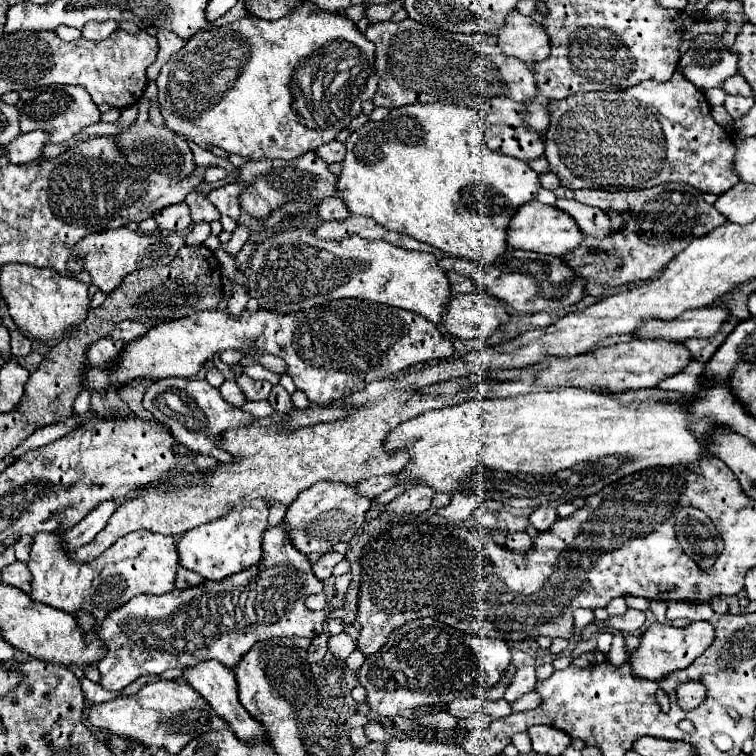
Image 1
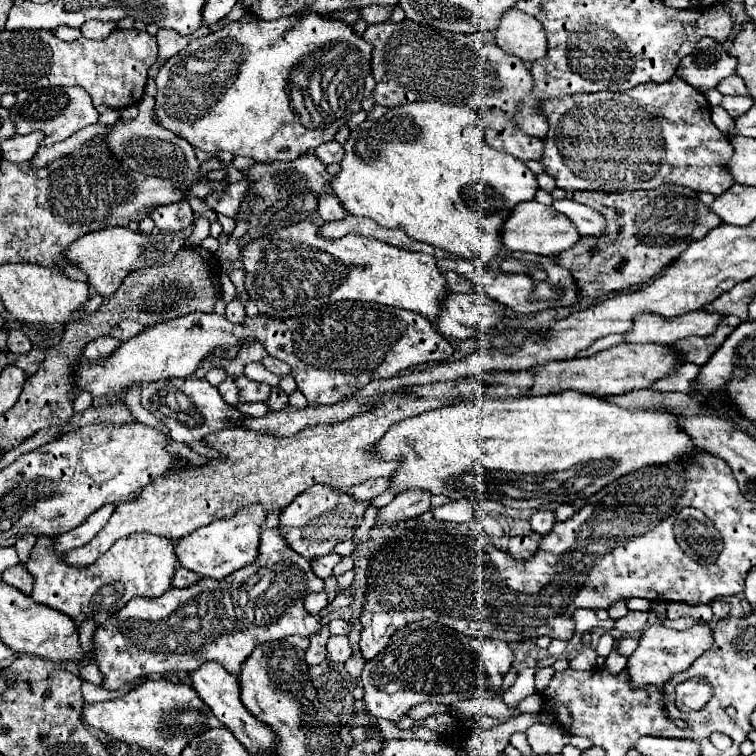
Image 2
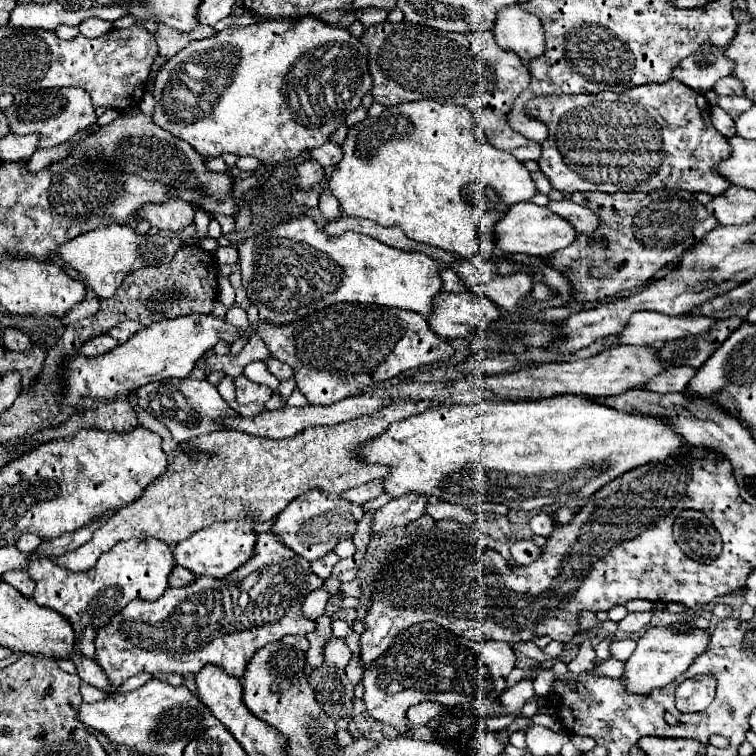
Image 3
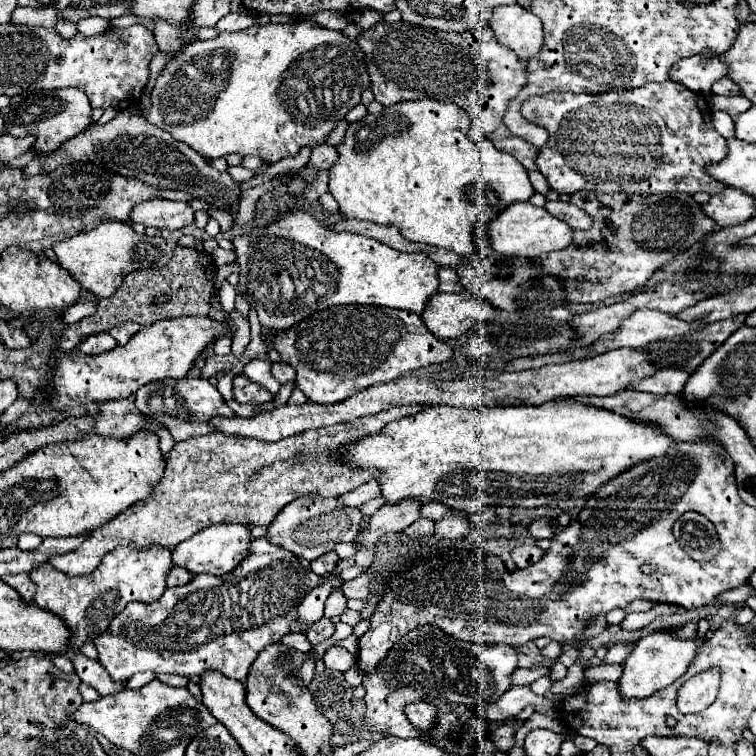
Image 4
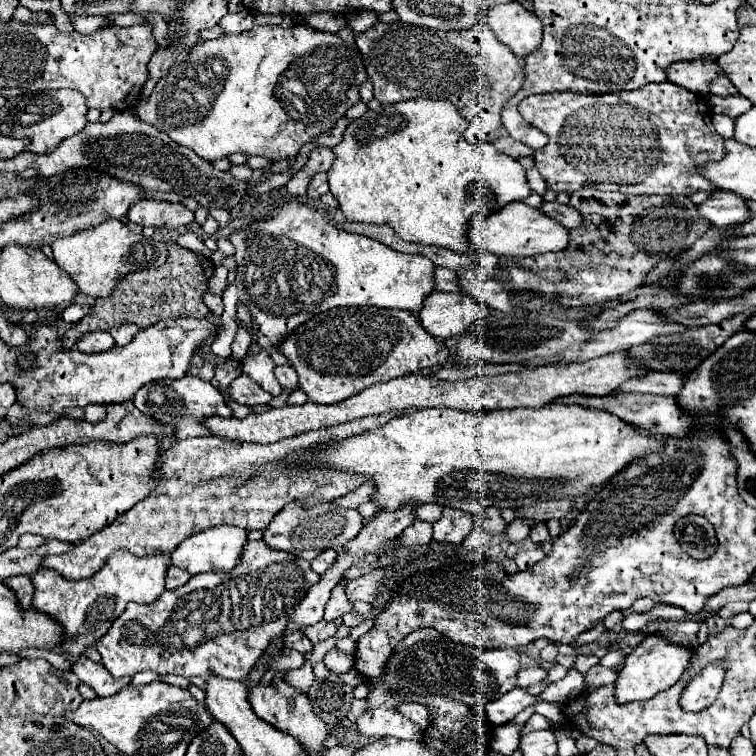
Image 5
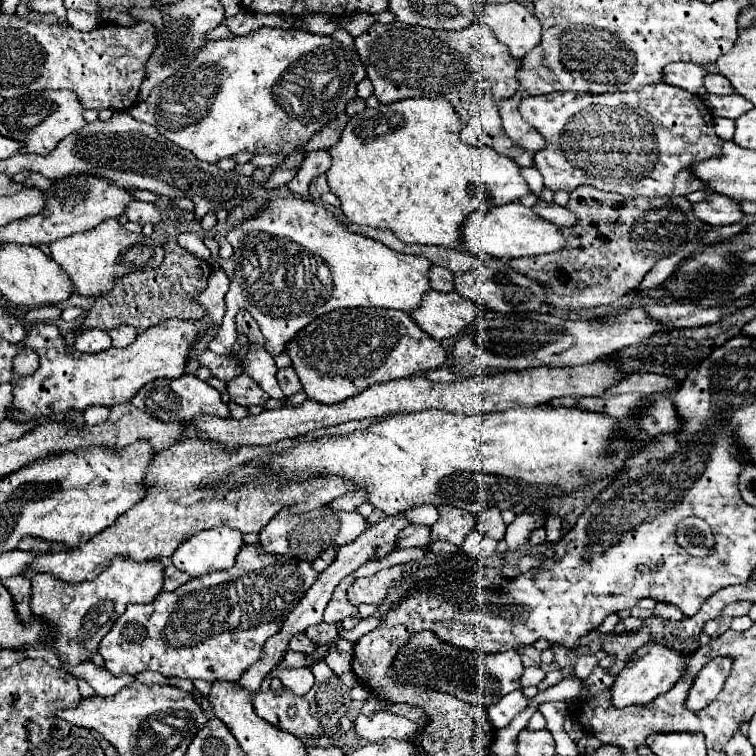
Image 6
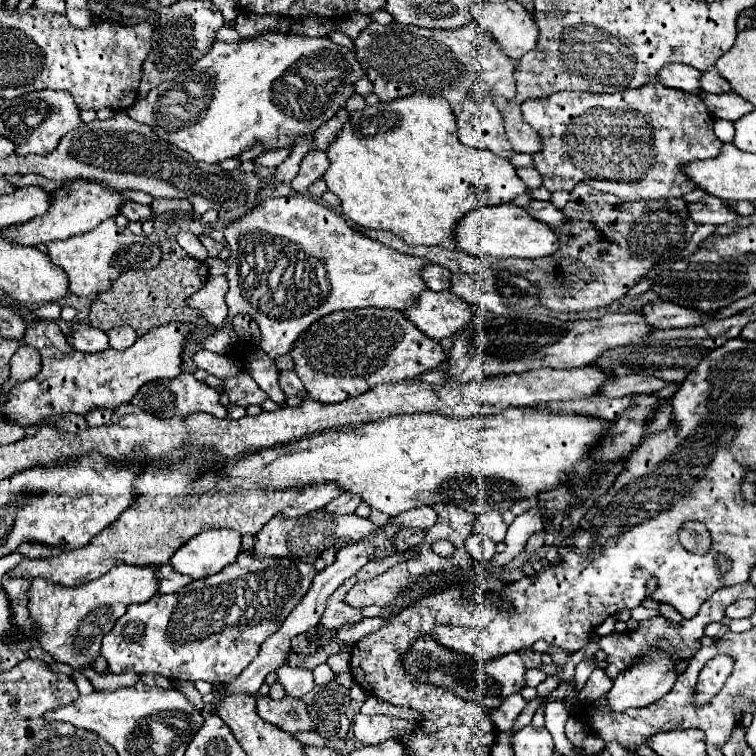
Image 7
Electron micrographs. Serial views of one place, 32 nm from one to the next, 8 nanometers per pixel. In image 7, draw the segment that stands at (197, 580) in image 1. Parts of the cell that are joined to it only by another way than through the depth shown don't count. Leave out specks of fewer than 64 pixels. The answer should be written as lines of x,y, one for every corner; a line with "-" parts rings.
170,564
160,566
158,576
160,576
160,588
158,588
158,590
160,590
162,594
166,594
166,592
176,592
180,586
184,586
184,584
188,584
188,582
192,580
190,576
184,576
184,574
176,572

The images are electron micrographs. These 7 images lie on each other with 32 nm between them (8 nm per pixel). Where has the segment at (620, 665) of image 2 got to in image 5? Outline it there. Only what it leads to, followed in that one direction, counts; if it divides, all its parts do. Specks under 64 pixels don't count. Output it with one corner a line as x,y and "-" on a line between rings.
592,666
584,680
586,680
586,690
592,690
592,688
598,688
598,686
604,686
604,684
614,684
618,678
618,670
614,668
606,668
606,666

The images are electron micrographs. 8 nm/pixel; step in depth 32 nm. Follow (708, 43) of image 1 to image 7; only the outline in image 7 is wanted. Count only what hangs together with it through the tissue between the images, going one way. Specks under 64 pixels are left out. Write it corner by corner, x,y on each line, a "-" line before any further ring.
668,64
660,70
660,82
664,86
670,88
678,88
690,94
702,94
702,86
700,86
700,78
702,78
702,70
688,66
688,64

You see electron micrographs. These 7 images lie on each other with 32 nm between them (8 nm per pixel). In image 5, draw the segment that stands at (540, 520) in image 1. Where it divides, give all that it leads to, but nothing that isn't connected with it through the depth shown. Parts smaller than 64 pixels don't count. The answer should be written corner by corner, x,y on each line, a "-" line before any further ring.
536,522
532,528
530,528
530,538
534,544
540,544
544,540
550,540
550,532
548,532
548,526
546,522

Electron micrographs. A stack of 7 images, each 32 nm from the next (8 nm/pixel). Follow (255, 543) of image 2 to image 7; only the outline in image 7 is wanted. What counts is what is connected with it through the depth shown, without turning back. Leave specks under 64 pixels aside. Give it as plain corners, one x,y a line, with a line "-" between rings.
218,528
200,532
200,536
194,536
182,544
170,562
174,570
188,574
192,580
198,580
234,564
240,550
240,532

